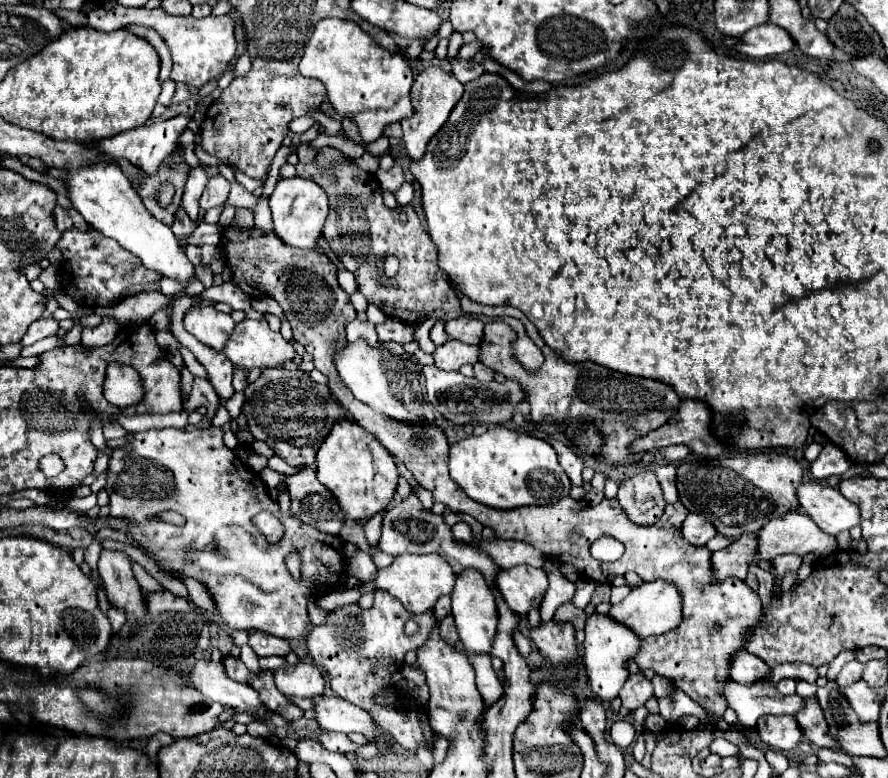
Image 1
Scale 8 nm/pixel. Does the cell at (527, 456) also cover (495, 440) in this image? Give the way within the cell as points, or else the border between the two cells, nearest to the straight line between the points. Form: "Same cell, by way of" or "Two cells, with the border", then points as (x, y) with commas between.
Same cell, by way of (510, 451)

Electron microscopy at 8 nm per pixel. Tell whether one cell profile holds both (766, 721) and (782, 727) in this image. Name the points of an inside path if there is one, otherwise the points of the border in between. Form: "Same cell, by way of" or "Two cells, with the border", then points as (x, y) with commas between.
Same cell, by way of (774, 725)

